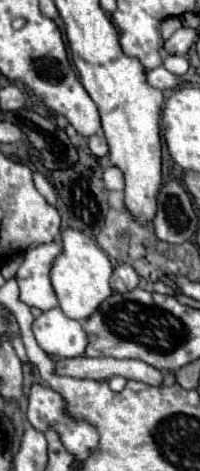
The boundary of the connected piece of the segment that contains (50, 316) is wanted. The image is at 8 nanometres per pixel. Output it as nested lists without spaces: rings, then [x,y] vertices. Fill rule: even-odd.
[[[51,308],[37,316],[31,328],[37,344],[57,358],[81,356],[87,346],[87,334],[81,322],[67,318],[59,308]]]

